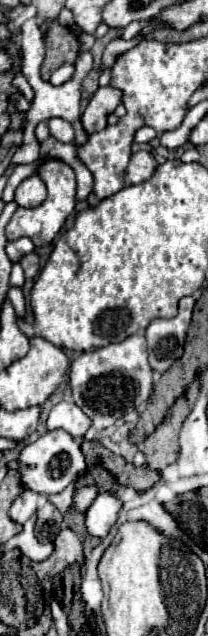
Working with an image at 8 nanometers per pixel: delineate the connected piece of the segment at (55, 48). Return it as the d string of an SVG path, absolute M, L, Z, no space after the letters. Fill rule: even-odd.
M56 19L46 23L46 57L42 63L42 79L50 81L54 69L64 63L74 63L78 55L78 39L68 29L62 27Z

